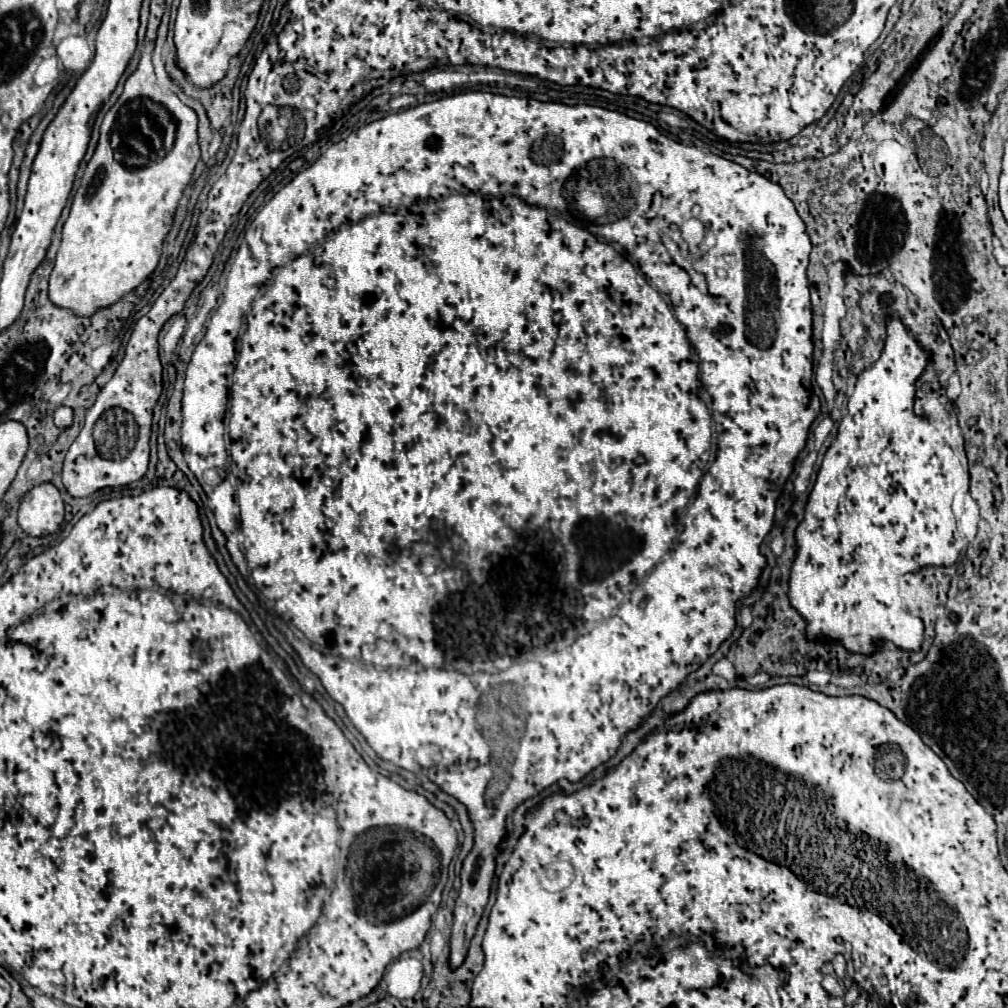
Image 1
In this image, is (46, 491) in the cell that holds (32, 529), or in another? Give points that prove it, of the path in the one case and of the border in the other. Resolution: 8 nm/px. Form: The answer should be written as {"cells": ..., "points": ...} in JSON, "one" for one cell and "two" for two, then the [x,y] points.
{"cells":"one","points":[[38,510]]}

